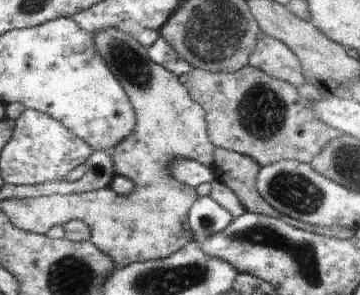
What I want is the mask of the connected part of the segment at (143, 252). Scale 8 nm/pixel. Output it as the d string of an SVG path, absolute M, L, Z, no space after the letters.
M119 29L95 31L92 36L95 49L101 53L109 71L113 73L117 81L121 82L133 109L135 109L135 119L137 119L135 129L131 131L131 135L127 135L125 139L117 143L111 151L114 173L131 179L135 183L135 189L129 195L117 195L110 187L96 189L91 193L49 194L47 231L53 225L63 226L63 223L67 223L71 219L85 221L85 225L89 225L91 229L90 242L111 259L114 269L123 269L125 265L133 263L165 259L171 253L185 247L193 239L194 235L188 223L188 213L191 205L197 201L198 195L195 188L183 185L183 183L175 181L175 177L171 177L167 163L171 165L177 159L193 159L193 161L211 167L216 147L209 139L207 122L201 105L191 99L185 85L179 81L177 76L149 59L146 47L137 43L133 36L127 35Z

